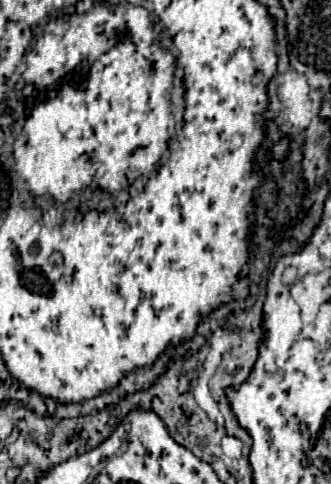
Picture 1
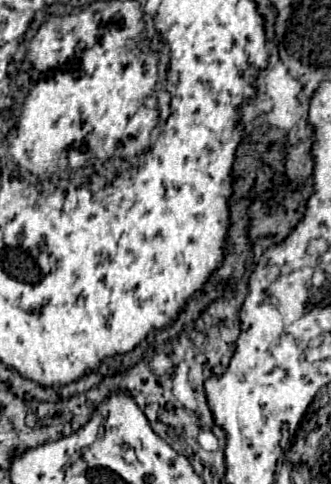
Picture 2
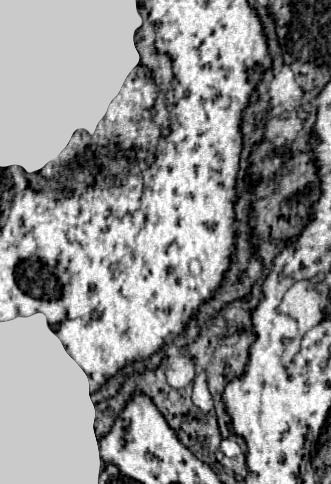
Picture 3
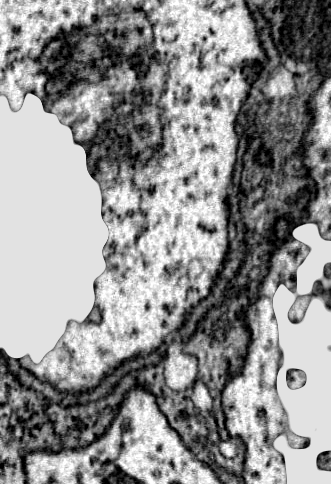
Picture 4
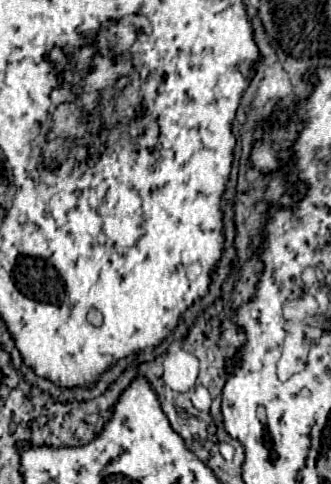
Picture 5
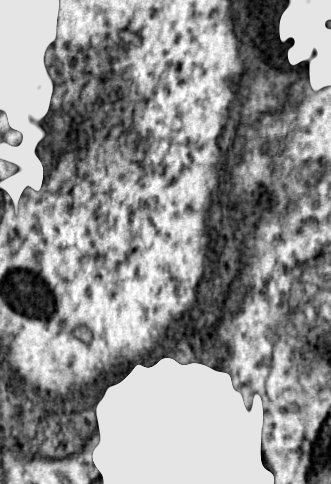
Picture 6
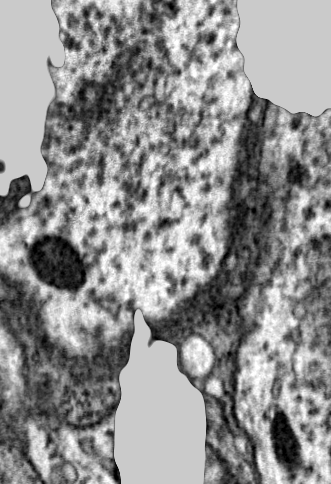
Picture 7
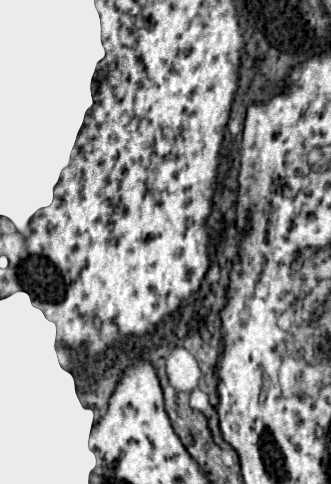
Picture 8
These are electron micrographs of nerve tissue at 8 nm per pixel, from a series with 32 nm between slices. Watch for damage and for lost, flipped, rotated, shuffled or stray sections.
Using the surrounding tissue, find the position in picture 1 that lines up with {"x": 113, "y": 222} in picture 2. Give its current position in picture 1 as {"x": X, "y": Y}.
{"x": 127, "y": 233}

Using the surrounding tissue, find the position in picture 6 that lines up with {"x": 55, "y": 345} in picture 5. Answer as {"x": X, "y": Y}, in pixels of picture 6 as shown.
{"x": 44, "y": 360}

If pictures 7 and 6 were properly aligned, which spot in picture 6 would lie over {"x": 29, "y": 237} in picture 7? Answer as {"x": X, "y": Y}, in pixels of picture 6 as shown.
{"x": 0, "y": 269}

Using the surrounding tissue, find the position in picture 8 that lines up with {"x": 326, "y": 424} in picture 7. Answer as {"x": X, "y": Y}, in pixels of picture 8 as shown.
{"x": 312, "y": 435}

